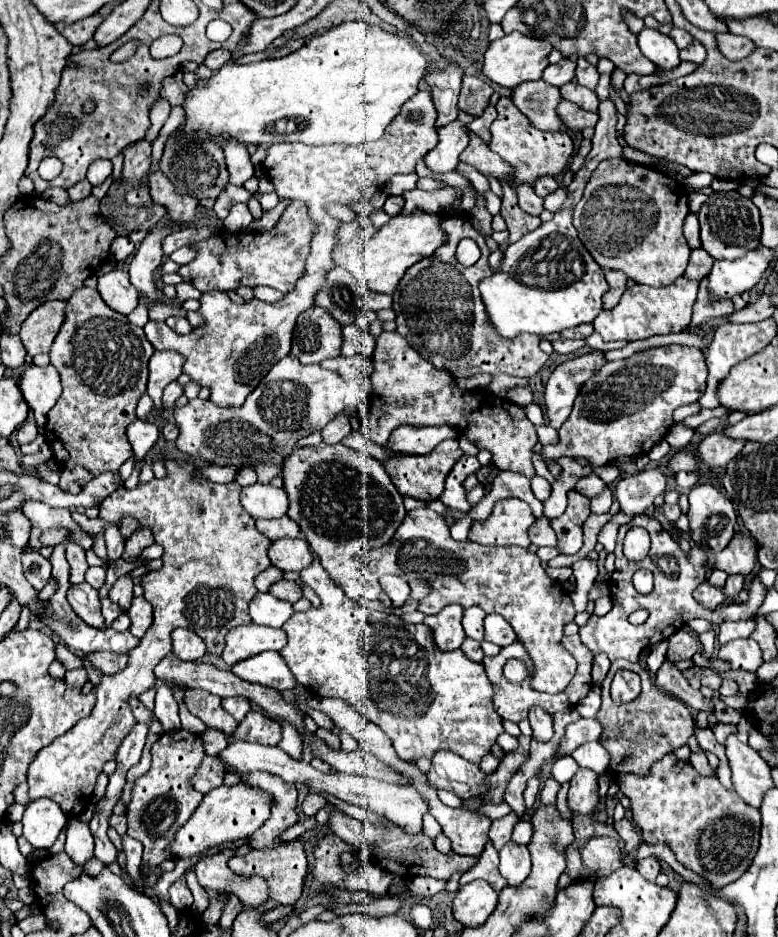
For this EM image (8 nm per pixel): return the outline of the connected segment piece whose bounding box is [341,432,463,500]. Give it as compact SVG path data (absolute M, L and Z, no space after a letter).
M351 432L347 438L341 440L341 444L349 446L349 448L363 450L363 452L371 454L373 458L381 460L385 464L385 470L389 472L391 480L395 482L397 490L401 494L407 494L407 496L413 496L413 498L435 498L437 500L441 496L441 492L443 492L445 476L451 472L453 464L463 456L463 450L459 448L457 440L441 442L427 456L387 456L387 450L383 446L375 446L375 444L369 444L369 440L365 440L365 432Z

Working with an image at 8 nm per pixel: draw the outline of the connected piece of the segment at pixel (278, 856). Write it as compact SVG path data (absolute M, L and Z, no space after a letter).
M299 840L293 842L285 842L281 846L273 846L273 848L265 848L265 850L253 850L247 856L233 856L229 860L229 868L239 874L239 876L261 876L267 880L269 886L269 898L279 902L279 904L295 904L301 898L303 892L303 884L309 872L309 862L303 850L303 844Z

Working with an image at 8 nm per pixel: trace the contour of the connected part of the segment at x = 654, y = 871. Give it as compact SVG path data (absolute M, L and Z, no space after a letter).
M643 858L637 862L637 870L643 878L647 878L649 882L655 882L657 874L661 872L661 862L657 858Z

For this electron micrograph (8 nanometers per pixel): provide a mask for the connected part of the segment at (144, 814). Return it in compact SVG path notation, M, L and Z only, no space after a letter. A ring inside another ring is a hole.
M175 730L173 734L163 734L151 748L151 768L135 780L131 790L131 802L127 806L129 828L127 834L143 844L143 864L159 866L165 860L171 860L169 844L175 838L175 832L191 818L197 806L203 800L203 794L195 788L189 788L189 776L195 772L205 756L199 734L189 730Z

